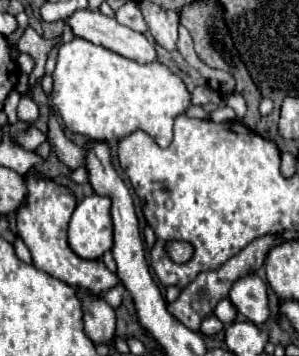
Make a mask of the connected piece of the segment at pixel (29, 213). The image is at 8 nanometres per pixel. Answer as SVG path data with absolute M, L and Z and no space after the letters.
M32 171L26 173L24 181L26 181L28 193L26 193L24 203L16 211L16 227L18 227L18 237L26 243L26 247L32 253L32 263L40 271L44 271L68 285L78 285L78 287L90 289L92 293L100 293L100 291L106 291L106 289L112 289L114 285L118 285L118 277L114 273L110 273L106 269L106 265L102 265L102 261L80 259L68 247L66 229L68 229L68 221L76 207L74 193L70 189L54 183L52 179L46 179L40 173L32 173Z

